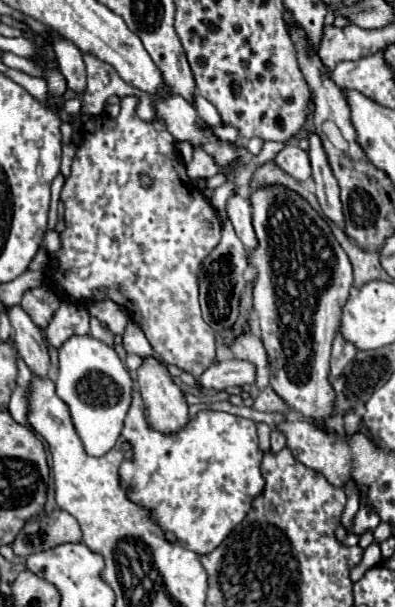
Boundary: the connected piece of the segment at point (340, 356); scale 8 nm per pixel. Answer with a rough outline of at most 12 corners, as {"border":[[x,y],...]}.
{"border":[[335,337],[331,351],[331,377],[341,377],[357,349]]}

